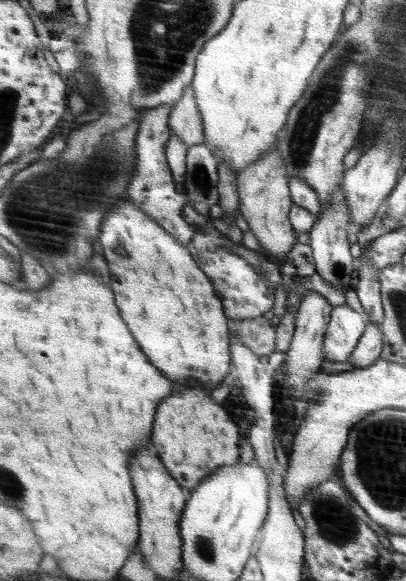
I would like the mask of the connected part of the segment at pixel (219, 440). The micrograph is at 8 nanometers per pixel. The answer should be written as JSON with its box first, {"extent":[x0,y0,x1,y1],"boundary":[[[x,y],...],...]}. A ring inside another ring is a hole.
{"extent":[153,387,242,495],"boundary":[[[188,387],[175,397],[169,397],[161,405],[161,411],[157,412],[153,445],[157,445],[161,457],[165,459],[165,465],[169,467],[169,471],[173,471],[173,477],[184,487],[188,495],[192,495],[207,478],[217,474],[221,467],[240,464],[242,453],[239,425],[231,419],[231,413],[225,407],[215,403],[211,392],[201,387]]]}

